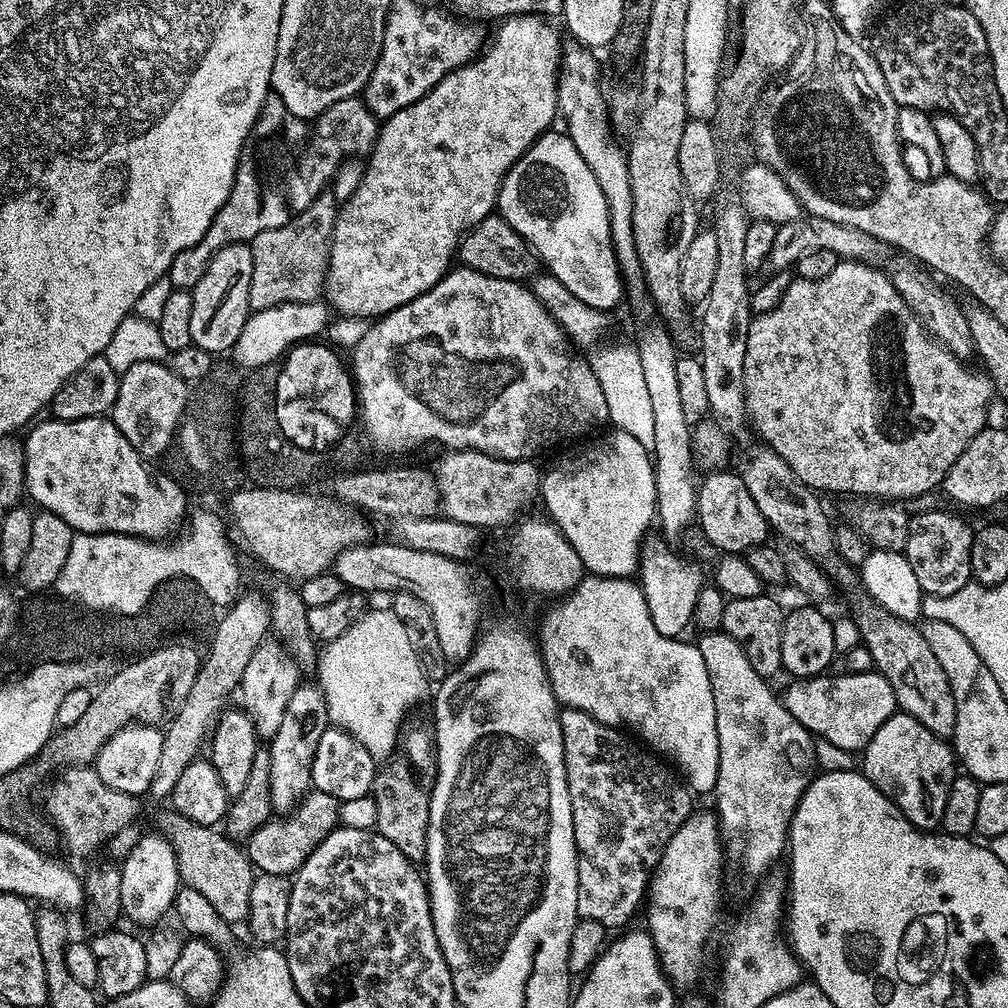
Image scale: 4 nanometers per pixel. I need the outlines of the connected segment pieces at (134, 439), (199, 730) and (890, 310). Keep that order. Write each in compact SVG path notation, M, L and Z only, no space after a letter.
M161 361L137 362L120 374L118 398L114 402L110 419L122 430L126 442L140 450L145 458L156 458L167 453L184 419L184 410L190 399L189 385Z
M245 591L227 609L228 612L216 624L212 632L212 641L208 644L208 653L202 656L198 670L198 678L194 678L194 686L190 694L186 694L186 702L182 702L182 710L173 720L168 721L163 729L162 755L158 757L158 770L152 783L151 795L167 797L174 790L178 778L182 778L186 766L193 764L201 755L200 747L205 747L210 733L216 727L218 717L229 707L232 692L239 689L242 674L246 674L246 666L254 650L264 643L272 626L272 609L269 601L264 600L256 592Z
M840 260L830 274L821 280L793 279L782 294L782 302L766 314L756 316L746 338L746 366L744 367L744 397L748 407L748 420L756 427L763 443L770 446L796 471L806 487L817 493L845 492L848 496L879 498L884 502L910 502L915 496L927 496L941 487L958 454L989 423L988 403L994 400L992 381L983 371L971 372L965 361L949 348L937 342L924 329L920 319L906 306L902 294L894 290L891 275L879 272L879 267L863 264L860 260Z

